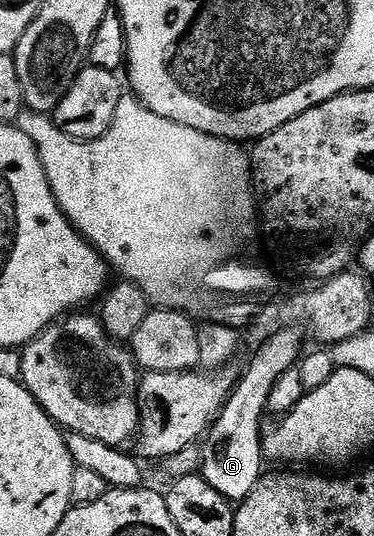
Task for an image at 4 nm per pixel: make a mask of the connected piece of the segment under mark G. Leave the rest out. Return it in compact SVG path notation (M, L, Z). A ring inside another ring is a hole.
M283 328L255 347L256 355L253 356L248 371L239 375L232 395L228 397L228 401L220 409L220 414L202 439L204 451L201 449L198 454L199 473L206 480L206 484L214 488L214 492L218 492L233 504L239 504L246 496L250 496L250 492L265 473L266 459L260 425L264 418L266 419L270 391L278 381L278 376L293 369L302 357L299 333L301 334L301 331L296 328Z

